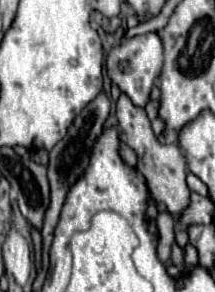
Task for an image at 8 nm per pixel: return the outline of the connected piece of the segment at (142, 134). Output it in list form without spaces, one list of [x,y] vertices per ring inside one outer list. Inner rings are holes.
[[[120,95],[118,103],[116,103],[116,115],[118,115],[118,127],[122,129],[124,143],[130,145],[138,153],[138,165],[140,167],[136,165],[136,169],[144,175],[150,197],[154,199],[156,205],[164,203],[164,207],[172,215],[172,219],[178,221],[190,205],[190,189],[186,185],[186,161],[180,155],[178,145],[176,143],[160,145],[154,131],[152,131],[152,125],[150,125],[146,111],[140,107],[134,107],[126,95]]]

